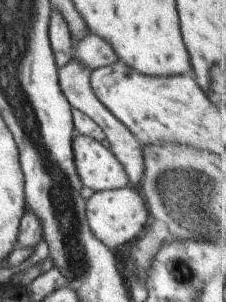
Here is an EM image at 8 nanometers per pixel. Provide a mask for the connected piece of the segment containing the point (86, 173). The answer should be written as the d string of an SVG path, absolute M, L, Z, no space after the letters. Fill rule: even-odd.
M76 134L72 141L76 173L84 187L95 192L130 186L130 179L110 147L88 135Z

